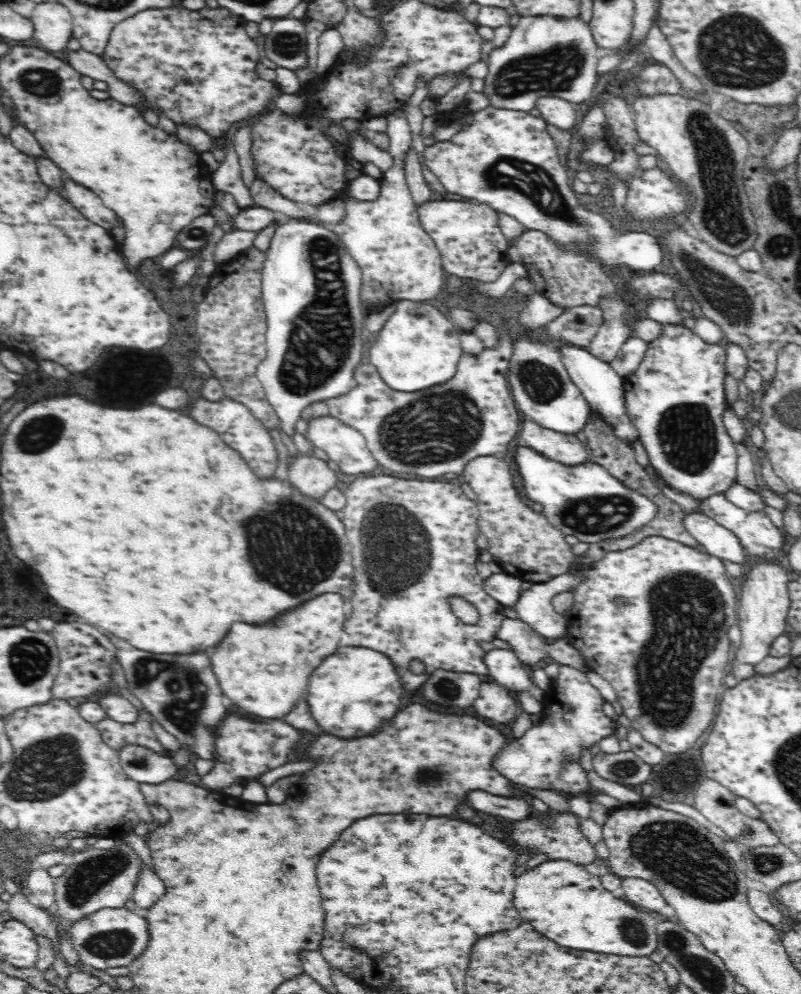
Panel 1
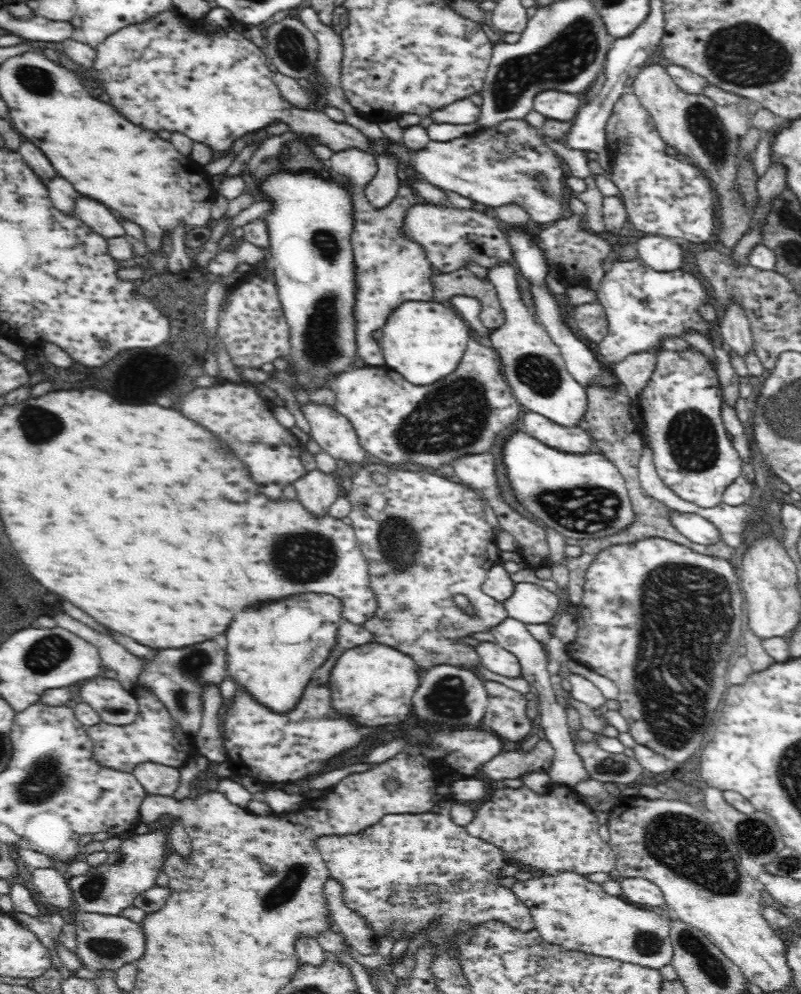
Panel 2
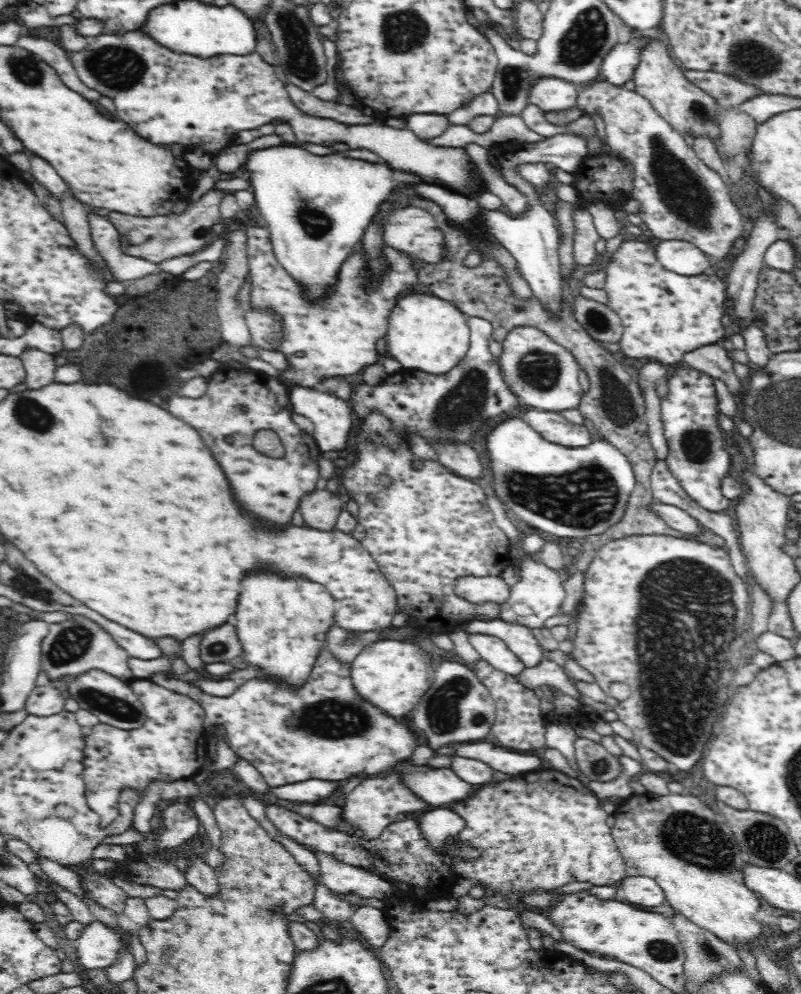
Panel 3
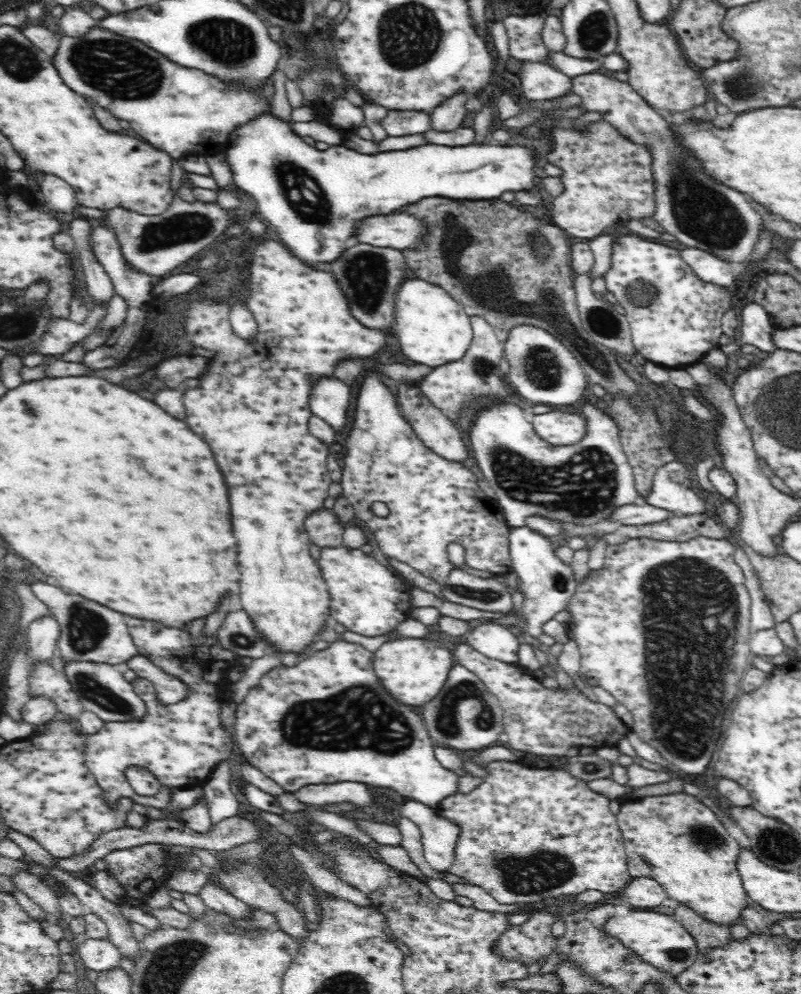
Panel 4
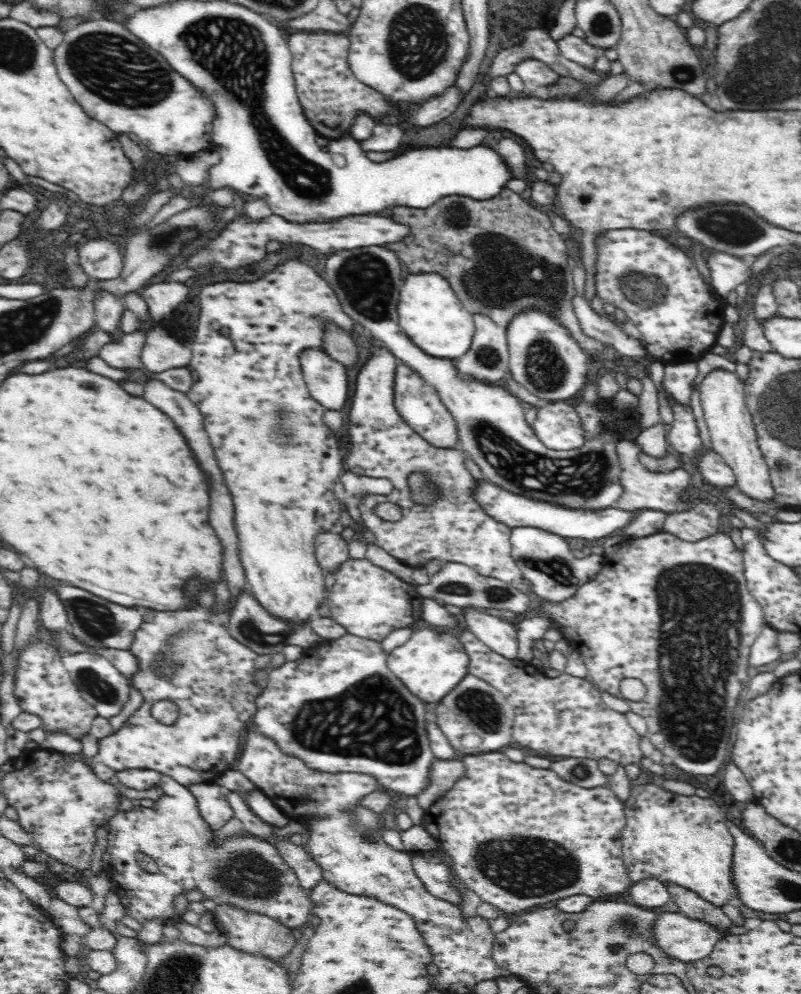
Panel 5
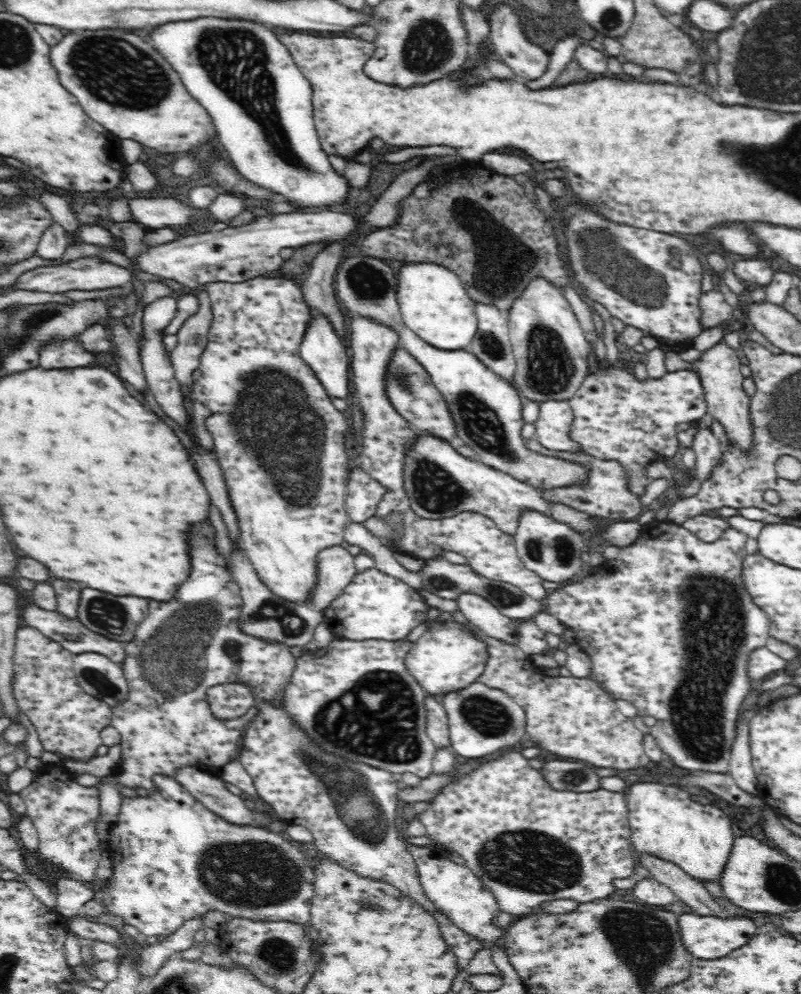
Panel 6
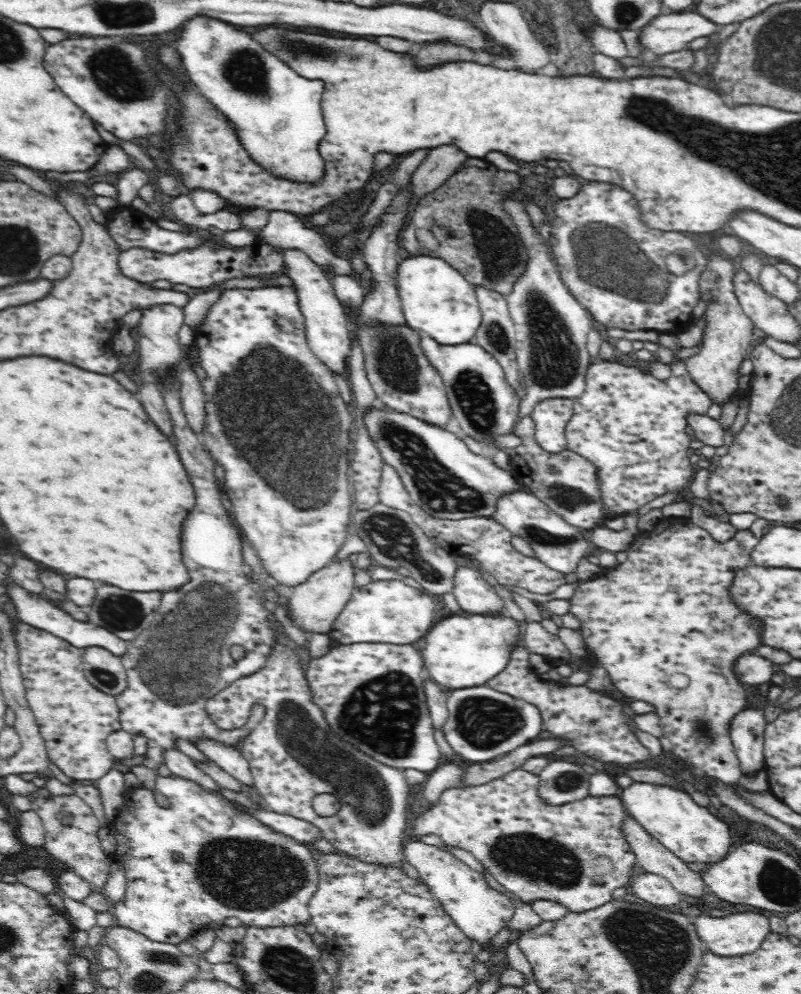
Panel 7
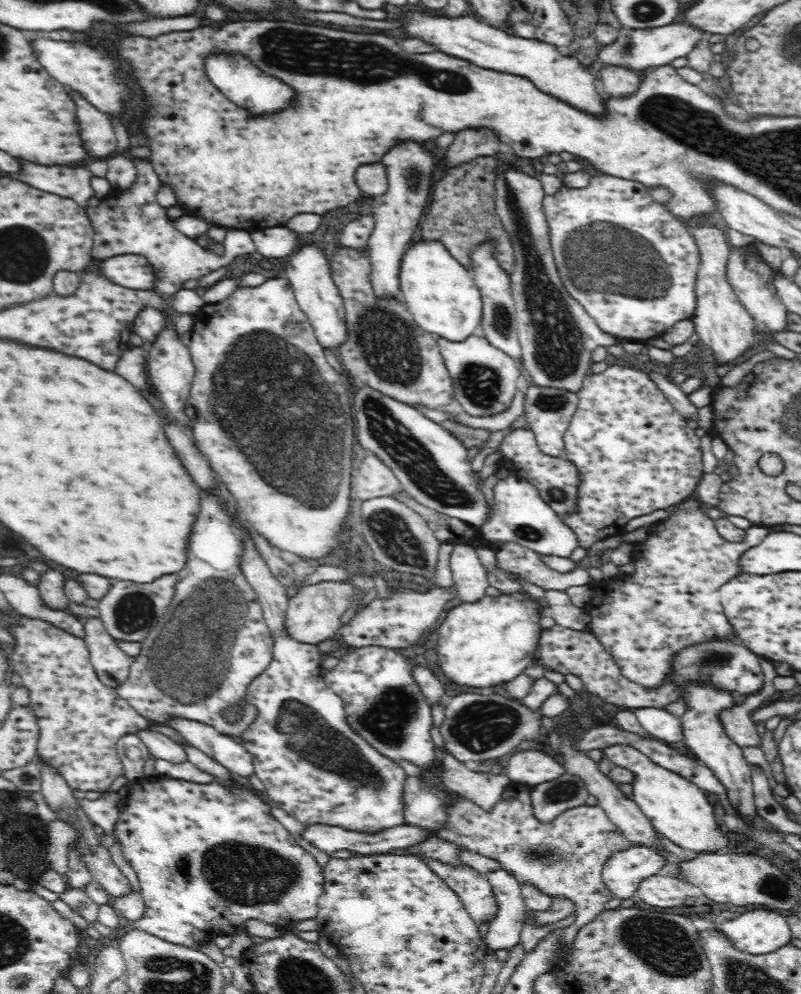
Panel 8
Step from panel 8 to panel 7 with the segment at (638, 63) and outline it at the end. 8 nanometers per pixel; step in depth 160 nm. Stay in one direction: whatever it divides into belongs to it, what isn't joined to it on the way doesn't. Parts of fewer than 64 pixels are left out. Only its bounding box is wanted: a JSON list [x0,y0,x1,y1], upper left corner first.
[640,12,719,56]

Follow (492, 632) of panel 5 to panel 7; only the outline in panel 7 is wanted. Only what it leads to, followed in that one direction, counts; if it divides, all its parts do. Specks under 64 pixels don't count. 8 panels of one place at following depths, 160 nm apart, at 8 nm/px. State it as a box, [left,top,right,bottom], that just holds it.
[451,564,504,614]

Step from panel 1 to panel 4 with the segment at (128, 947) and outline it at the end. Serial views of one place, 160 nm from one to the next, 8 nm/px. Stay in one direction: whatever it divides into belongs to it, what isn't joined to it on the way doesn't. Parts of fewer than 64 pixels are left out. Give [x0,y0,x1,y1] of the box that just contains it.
[78,939,121,972]

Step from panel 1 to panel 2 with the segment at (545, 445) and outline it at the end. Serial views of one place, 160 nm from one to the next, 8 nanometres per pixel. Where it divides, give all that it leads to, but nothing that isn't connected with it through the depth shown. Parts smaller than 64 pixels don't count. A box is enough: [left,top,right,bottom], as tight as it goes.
[520,414,594,454]

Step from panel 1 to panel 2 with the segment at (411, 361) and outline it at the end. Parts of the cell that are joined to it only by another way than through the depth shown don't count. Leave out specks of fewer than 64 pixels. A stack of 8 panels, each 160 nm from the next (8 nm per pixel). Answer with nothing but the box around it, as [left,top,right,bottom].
[379,301,470,386]

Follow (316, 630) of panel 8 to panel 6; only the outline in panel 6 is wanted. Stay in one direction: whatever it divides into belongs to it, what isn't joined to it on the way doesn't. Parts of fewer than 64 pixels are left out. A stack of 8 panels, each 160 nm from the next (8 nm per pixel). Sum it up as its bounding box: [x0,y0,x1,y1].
[305,545,357,612]

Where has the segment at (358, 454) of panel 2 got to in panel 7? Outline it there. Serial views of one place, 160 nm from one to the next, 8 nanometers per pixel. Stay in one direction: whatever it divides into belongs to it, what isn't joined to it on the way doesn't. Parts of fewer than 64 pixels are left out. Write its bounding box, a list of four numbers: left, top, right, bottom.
[283,249,351,373]

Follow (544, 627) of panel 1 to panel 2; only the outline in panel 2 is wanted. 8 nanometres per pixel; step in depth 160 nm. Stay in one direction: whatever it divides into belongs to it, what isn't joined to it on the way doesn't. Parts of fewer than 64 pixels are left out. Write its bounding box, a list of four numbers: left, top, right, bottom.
[502,582,559,624]

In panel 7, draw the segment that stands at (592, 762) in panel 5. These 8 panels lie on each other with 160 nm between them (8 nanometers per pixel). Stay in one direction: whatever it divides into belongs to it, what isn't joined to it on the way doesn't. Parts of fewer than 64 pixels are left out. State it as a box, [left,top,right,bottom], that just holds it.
[539,762,592,806]

